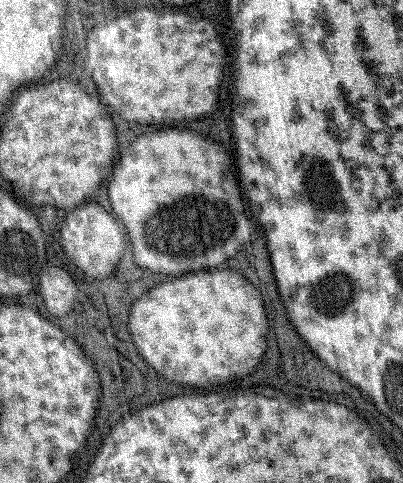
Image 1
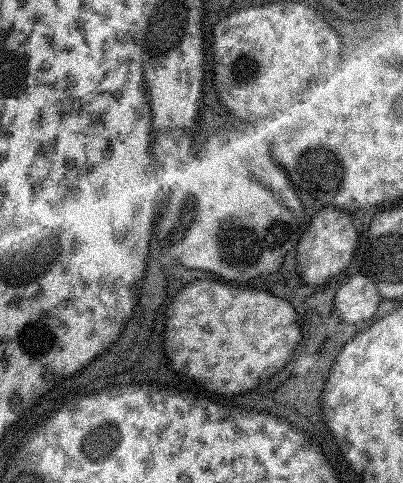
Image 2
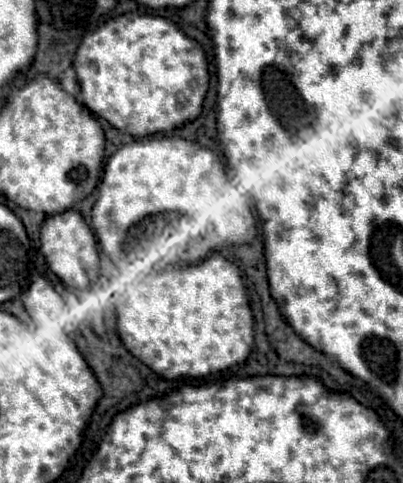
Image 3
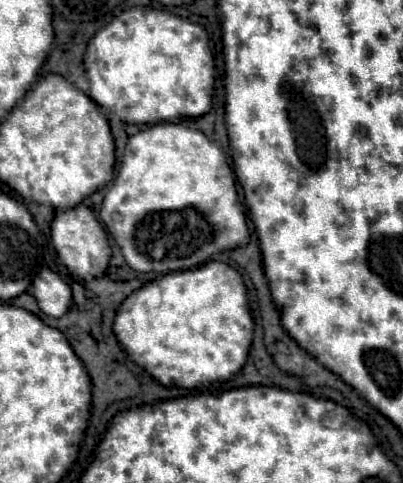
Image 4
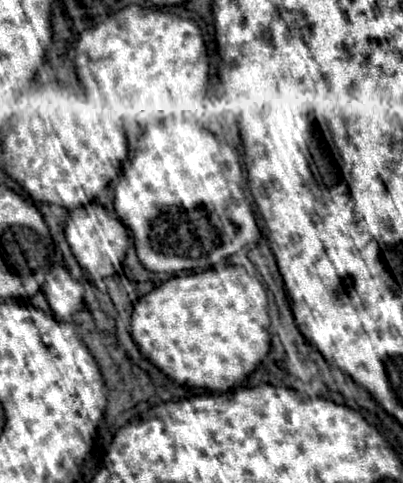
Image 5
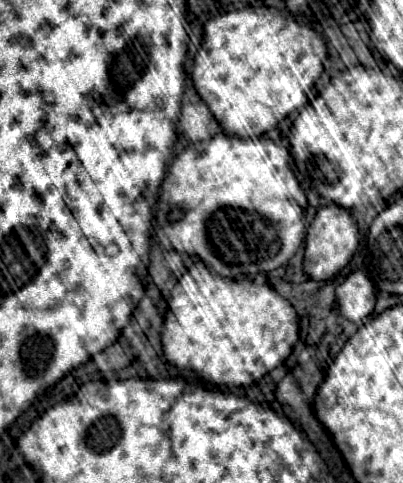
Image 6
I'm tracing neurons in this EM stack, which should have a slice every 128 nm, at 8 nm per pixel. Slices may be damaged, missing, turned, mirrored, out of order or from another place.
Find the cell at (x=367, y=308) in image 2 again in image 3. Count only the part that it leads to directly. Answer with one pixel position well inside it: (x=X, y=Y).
(x=44, y=305)

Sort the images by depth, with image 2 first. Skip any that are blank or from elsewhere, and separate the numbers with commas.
2, 6, 3, 4, 5, 1

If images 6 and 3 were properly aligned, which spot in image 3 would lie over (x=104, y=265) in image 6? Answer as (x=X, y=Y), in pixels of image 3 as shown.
(x=305, y=260)

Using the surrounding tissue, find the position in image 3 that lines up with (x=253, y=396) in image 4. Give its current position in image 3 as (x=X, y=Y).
(x=260, y=391)

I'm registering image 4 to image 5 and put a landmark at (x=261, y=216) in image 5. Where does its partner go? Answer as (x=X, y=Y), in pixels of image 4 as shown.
(x=252, y=216)

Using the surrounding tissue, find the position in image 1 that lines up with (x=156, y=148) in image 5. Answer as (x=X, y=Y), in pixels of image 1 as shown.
(x=147, y=149)

